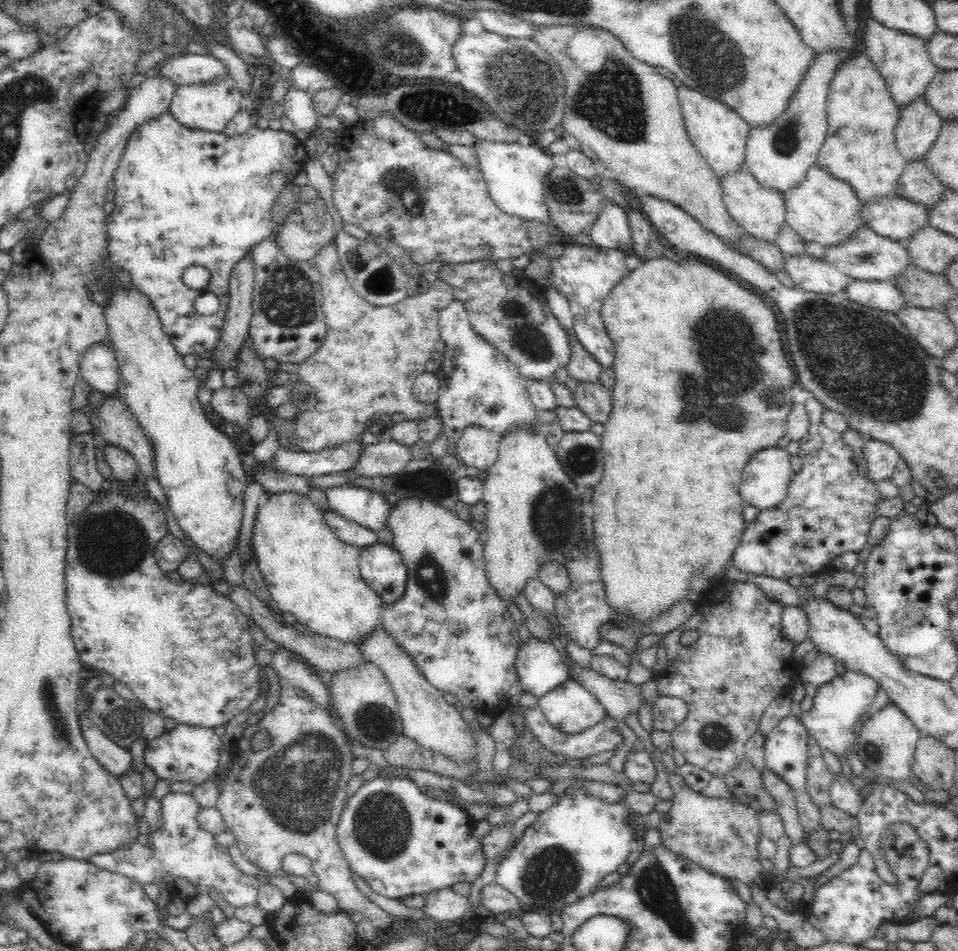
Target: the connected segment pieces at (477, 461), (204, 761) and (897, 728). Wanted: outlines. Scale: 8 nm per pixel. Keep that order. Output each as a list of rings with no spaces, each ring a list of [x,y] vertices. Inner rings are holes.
[[[466,425],[457,441],[458,458],[463,462],[464,468],[474,466],[480,470],[488,470],[498,459],[501,437],[494,431],[486,430],[480,425]]]
[[[178,724],[175,729],[164,731],[164,734],[146,744],[143,759],[156,772],[156,776],[170,781],[171,784],[180,781],[198,785],[216,773],[222,749],[221,738],[213,729]]]
[[[888,703],[863,722],[854,752],[863,762],[867,777],[910,783],[911,777],[914,776],[912,759],[920,737],[919,730],[899,707],[895,703]]]

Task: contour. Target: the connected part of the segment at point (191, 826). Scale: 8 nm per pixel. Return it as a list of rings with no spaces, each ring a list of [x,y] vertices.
[[[170,791],[159,802],[163,819],[161,828],[151,829],[148,836],[142,840],[148,844],[150,850],[130,850],[126,846],[96,854],[88,861],[100,869],[135,879],[141,885],[157,884],[164,900],[174,897],[170,888],[178,879],[185,879],[195,889],[194,896],[210,896],[214,891],[234,908],[258,906],[257,896],[262,886],[258,875],[248,875],[240,871],[233,863],[228,848],[218,846],[215,836],[200,827],[198,816],[201,807],[192,794]]]

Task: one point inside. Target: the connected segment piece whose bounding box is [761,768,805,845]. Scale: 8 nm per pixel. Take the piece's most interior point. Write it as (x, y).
(782, 793)

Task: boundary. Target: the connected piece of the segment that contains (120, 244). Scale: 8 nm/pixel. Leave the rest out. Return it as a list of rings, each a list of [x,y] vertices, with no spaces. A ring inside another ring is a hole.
[[[164,112],[162,116],[158,116],[156,120],[150,120],[139,126],[128,139],[128,144],[121,154],[119,165],[113,174],[115,188],[112,190],[110,197],[113,201],[114,208],[110,214],[106,216],[106,239],[108,239],[109,258],[111,262],[123,268],[131,276],[131,284],[139,288],[150,300],[154,309],[158,312],[160,321],[162,321],[162,329],[168,334],[172,340],[172,345],[180,356],[198,355],[206,352],[213,352],[220,346],[220,340],[224,332],[224,320],[226,320],[229,305],[229,278],[231,277],[234,264],[238,260],[250,252],[250,248],[256,246],[261,240],[271,238],[276,225],[272,222],[271,208],[274,206],[280,191],[284,186],[292,181],[292,179],[304,168],[308,155],[304,150],[302,143],[294,136],[286,131],[276,131],[272,129],[260,129],[257,126],[250,127],[247,131],[233,137],[227,137],[224,133],[210,133],[206,131],[192,131],[182,124],[178,123],[172,114]],[[189,266],[204,266],[210,272],[210,284],[204,290],[194,290],[188,288],[182,282],[182,272]],[[205,292],[212,292],[220,299],[220,308],[216,314],[212,316],[200,316],[194,309],[194,301],[196,297]]]

